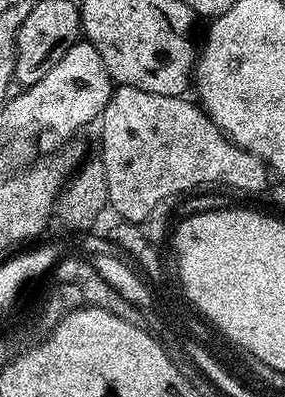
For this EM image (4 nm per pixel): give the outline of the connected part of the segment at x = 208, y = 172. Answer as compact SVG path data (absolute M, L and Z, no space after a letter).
M116 86L112 90L111 99L105 105L101 116L101 160L108 182L108 204L118 218L140 225L146 224L146 219L162 205L163 199L194 192L202 188L199 187L202 183L224 183L225 186L236 187L239 191L268 190L269 168L263 159L231 142L202 106L195 101L190 103L189 100L190 98L177 95L165 97L157 93L145 93L136 87Z

